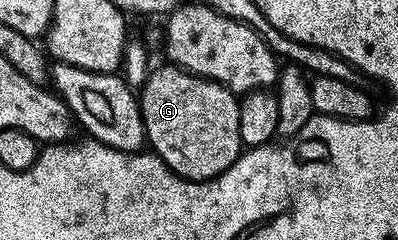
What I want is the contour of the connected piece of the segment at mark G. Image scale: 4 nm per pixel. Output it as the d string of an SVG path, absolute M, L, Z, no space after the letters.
M174 65L159 67L150 72L138 92L139 112L143 114L143 124L147 130L150 150L162 159L163 164L182 179L192 179L200 183L206 179L216 179L244 150L239 132L239 99L220 83L191 75Z

